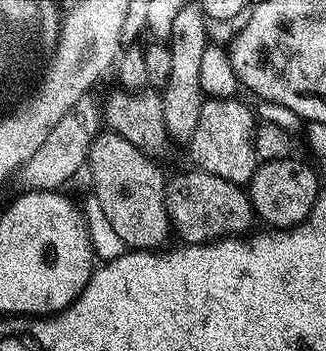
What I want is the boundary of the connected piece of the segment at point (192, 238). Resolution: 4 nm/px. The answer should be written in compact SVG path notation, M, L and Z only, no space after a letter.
M189 171L179 176L171 175L166 185L166 214L173 235L178 235L183 245L188 245L209 244L211 240L249 233L250 223L255 223L256 217L247 189L232 182L224 182L224 178L216 178L216 174Z

